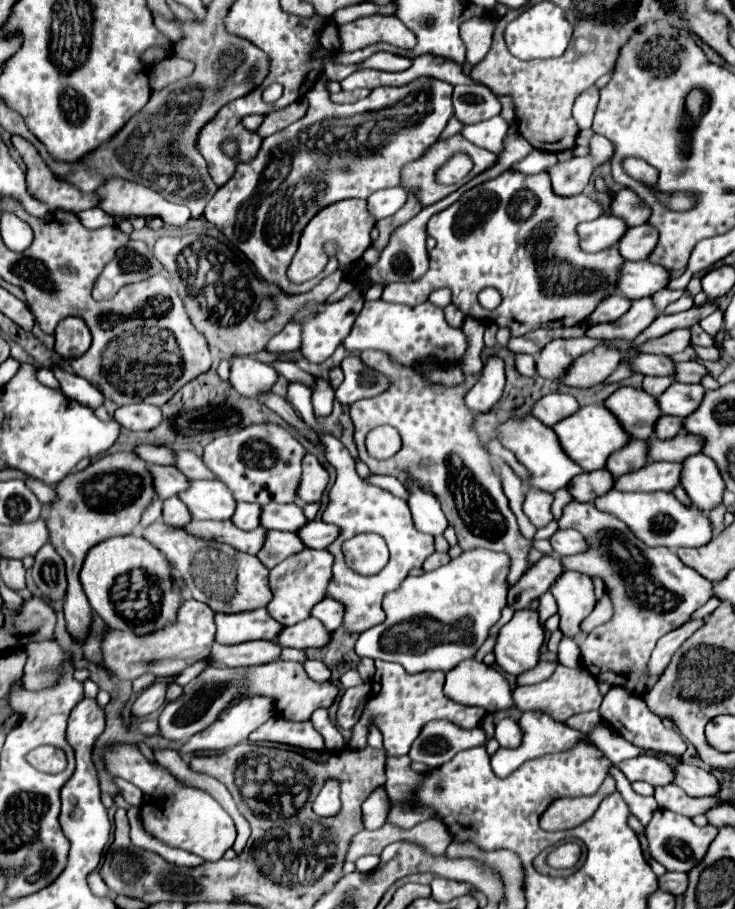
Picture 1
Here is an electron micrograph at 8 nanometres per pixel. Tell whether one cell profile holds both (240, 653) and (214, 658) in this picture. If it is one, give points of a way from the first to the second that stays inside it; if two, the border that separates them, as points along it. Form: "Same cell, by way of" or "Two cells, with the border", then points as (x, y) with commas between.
Same cell, by way of (227, 652)

